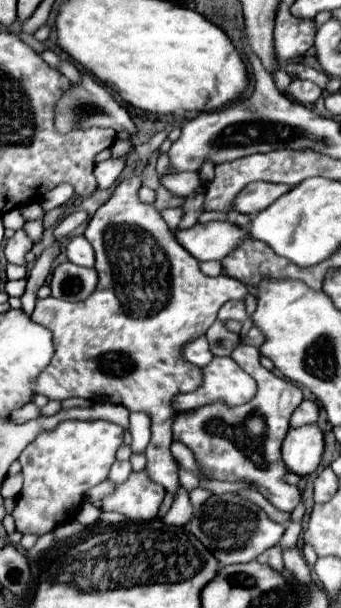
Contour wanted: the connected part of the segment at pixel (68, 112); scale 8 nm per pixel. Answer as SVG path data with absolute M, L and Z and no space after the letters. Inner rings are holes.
M83 73L81 83L73 85L55 105L55 119L57 119L57 129L61 133L69 133L71 129L87 129L87 127L111 127L113 131L125 131L129 135L137 133L135 123L131 121L129 113L109 95L109 91L99 85L91 75Z

